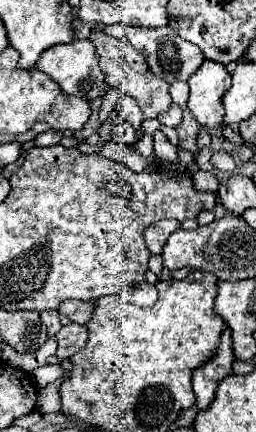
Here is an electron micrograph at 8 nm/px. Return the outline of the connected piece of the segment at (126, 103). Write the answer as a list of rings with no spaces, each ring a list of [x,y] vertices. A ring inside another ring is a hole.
[[[122,96],[122,98],[118,100],[116,112],[118,112],[118,116],[120,116],[122,120],[126,120],[126,122],[132,124],[136,130],[140,130],[142,122],[144,122],[144,116],[142,116],[138,104],[136,104],[130,96]]]

